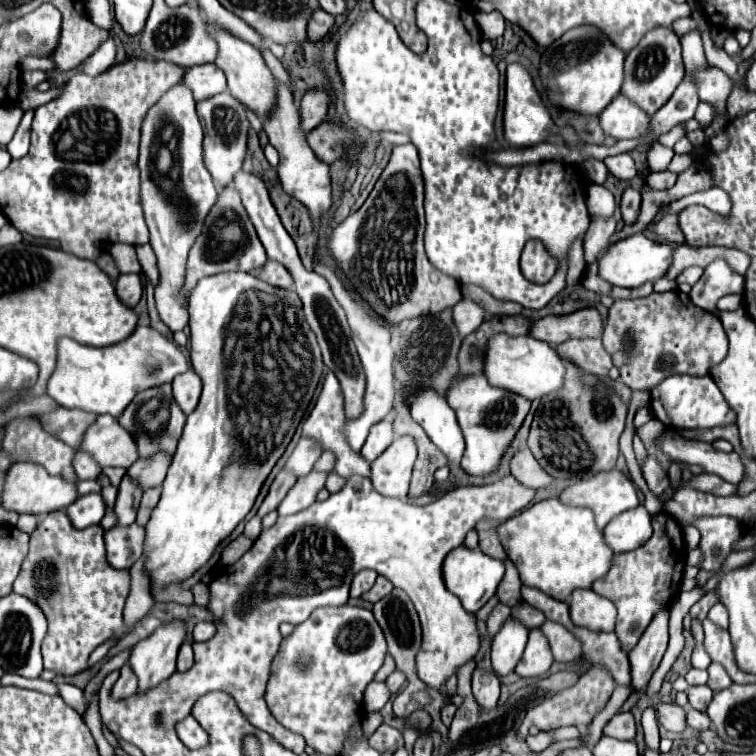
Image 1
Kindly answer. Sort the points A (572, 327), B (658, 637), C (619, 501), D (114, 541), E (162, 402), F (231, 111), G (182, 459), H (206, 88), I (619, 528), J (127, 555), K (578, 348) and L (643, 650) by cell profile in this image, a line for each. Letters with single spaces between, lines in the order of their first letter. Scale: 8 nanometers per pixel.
A
B L
C
D J
E
F
G
H
I
K

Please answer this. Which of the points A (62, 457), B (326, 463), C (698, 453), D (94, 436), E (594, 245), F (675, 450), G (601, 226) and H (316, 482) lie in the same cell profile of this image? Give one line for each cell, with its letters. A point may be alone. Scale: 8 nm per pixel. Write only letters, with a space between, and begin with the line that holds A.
A
B
C F
D
E G
H

